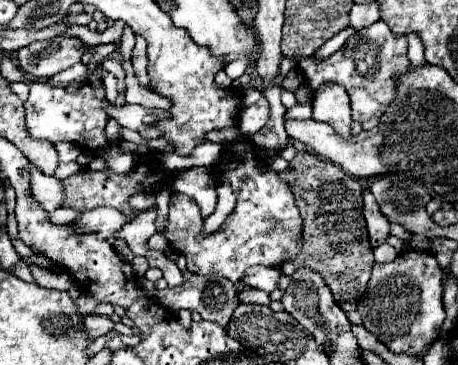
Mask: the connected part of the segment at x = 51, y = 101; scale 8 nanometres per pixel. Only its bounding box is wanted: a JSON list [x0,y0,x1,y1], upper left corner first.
[24,81,108,153]

